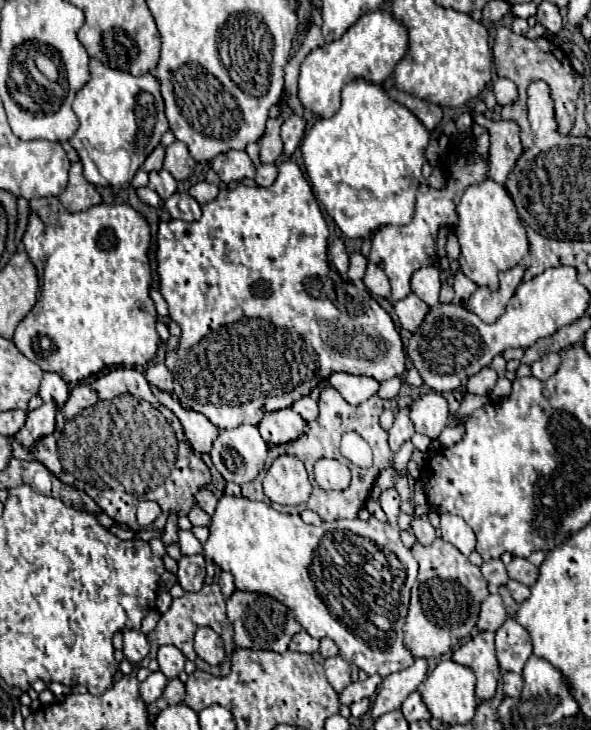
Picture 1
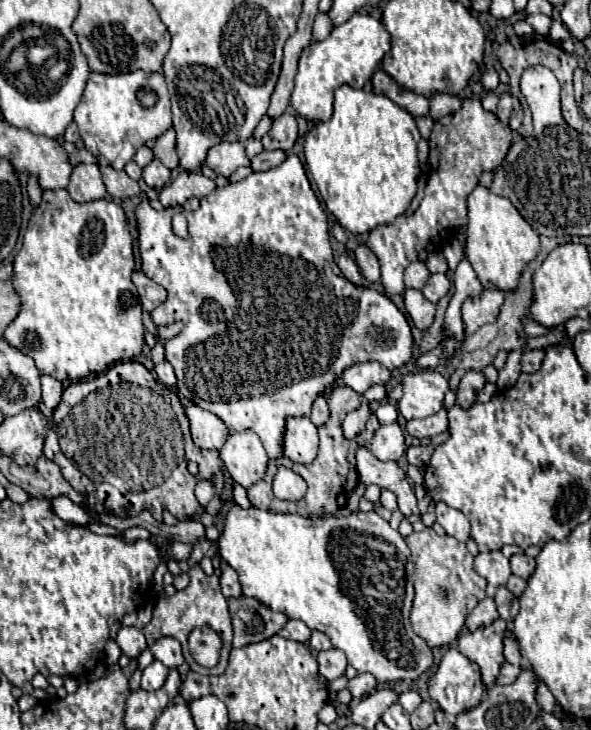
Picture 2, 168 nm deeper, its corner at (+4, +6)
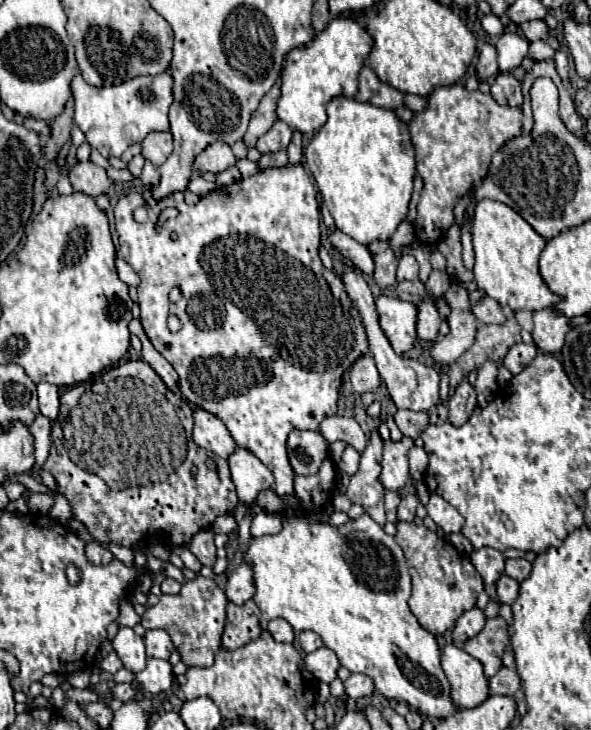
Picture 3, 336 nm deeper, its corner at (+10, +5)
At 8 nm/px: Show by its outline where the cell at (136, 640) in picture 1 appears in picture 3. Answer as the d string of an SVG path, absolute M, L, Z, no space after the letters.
M122 627L112 641L114 651L122 659L124 667L132 673L138 673L146 667L146 653L144 653L144 639L138 637L130 627Z

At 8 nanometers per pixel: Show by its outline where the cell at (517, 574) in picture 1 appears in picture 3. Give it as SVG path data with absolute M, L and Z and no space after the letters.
M506 559L506 575L516 579L518 583L522 583L532 571L532 565L526 559Z

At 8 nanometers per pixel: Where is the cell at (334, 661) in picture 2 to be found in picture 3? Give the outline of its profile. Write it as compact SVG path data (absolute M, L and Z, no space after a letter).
M320 647L304 657L304 665L318 681L332 683L336 679L336 671L340 667L340 661L334 651L330 651L328 647Z

